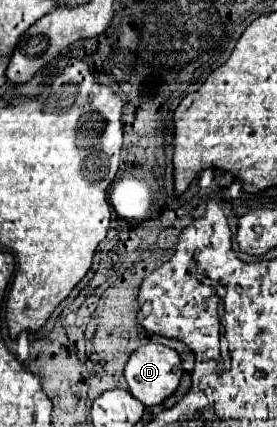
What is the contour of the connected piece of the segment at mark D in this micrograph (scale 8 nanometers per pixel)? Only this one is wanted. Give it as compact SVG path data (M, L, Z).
M148 342L130 354L130 358L124 366L124 378L128 382L128 390L132 392L134 398L138 398L144 406L156 406L178 388L178 382L182 378L182 362L180 362L180 356L176 350L172 350L164 344Z

